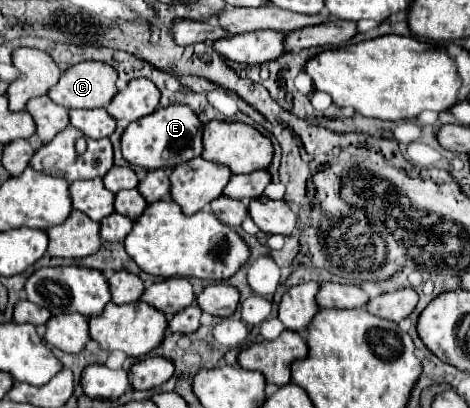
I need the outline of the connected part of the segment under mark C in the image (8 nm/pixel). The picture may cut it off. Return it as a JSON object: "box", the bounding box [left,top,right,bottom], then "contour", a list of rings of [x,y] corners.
{"box":[48,61,118,109],"contour":[[[82,61],[82,63],[76,63],[72,67],[68,67],[60,81],[48,89],[48,97],[54,99],[58,105],[66,107],[66,109],[98,109],[98,107],[106,107],[112,97],[116,95],[116,79],[118,79],[118,73],[106,65],[106,63],[100,63],[100,61]]]}

